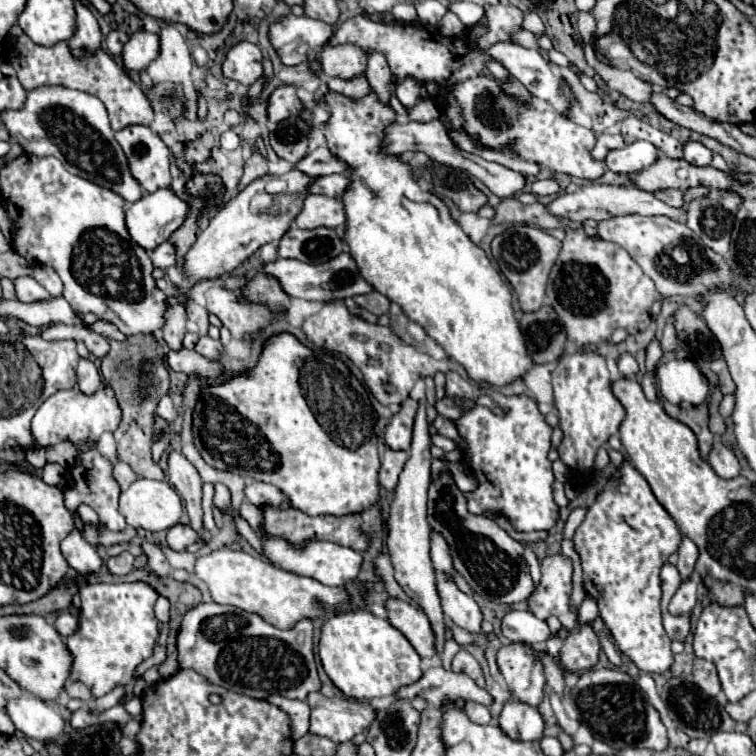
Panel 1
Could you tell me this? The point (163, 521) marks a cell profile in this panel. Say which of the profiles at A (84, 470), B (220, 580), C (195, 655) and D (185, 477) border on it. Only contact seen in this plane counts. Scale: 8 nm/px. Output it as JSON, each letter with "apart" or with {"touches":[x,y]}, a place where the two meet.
{"A":{"touches":[119,510]},"B":"apart","C":"apart","D":{"touches":[178,494]}}

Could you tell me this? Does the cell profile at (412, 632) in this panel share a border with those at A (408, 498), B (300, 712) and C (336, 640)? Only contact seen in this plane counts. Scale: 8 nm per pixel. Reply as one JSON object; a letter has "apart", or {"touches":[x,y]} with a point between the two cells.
{"A":{"touches":[432,627]},"B":"apart","C":{"touches":[405,637]}}

